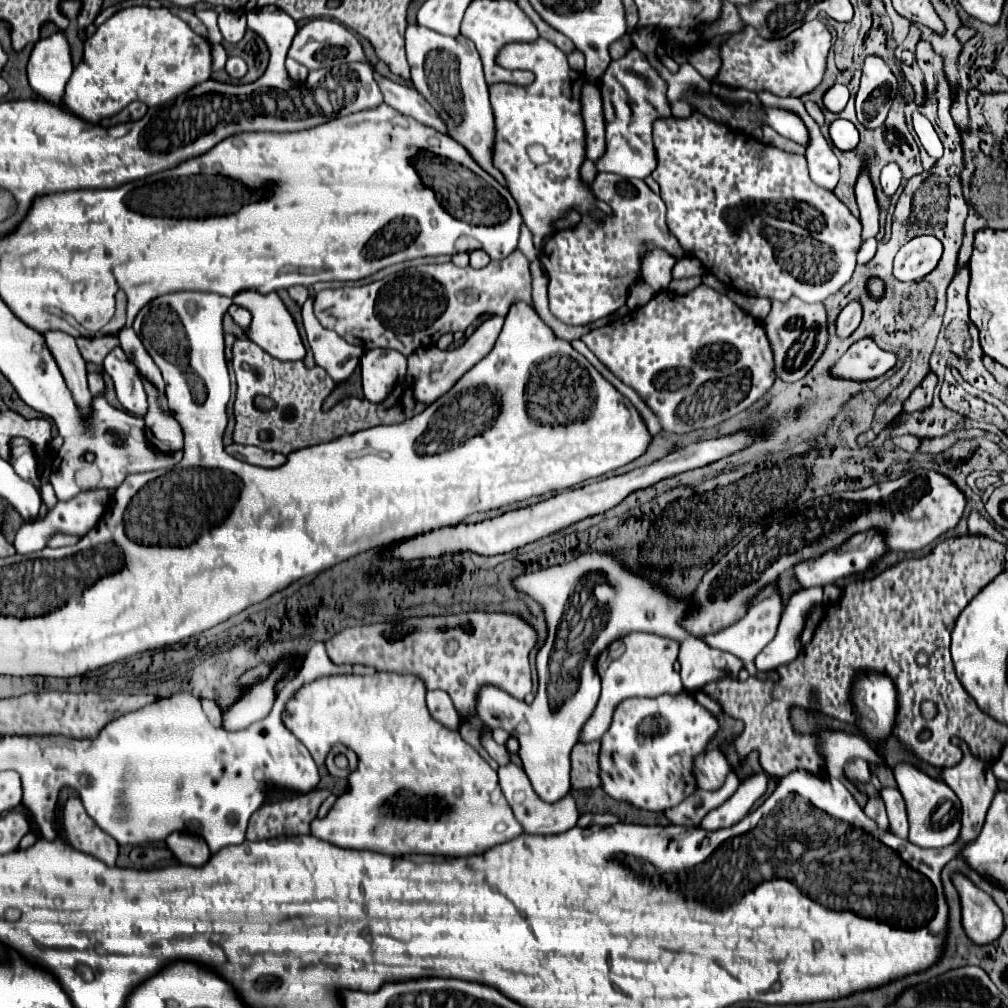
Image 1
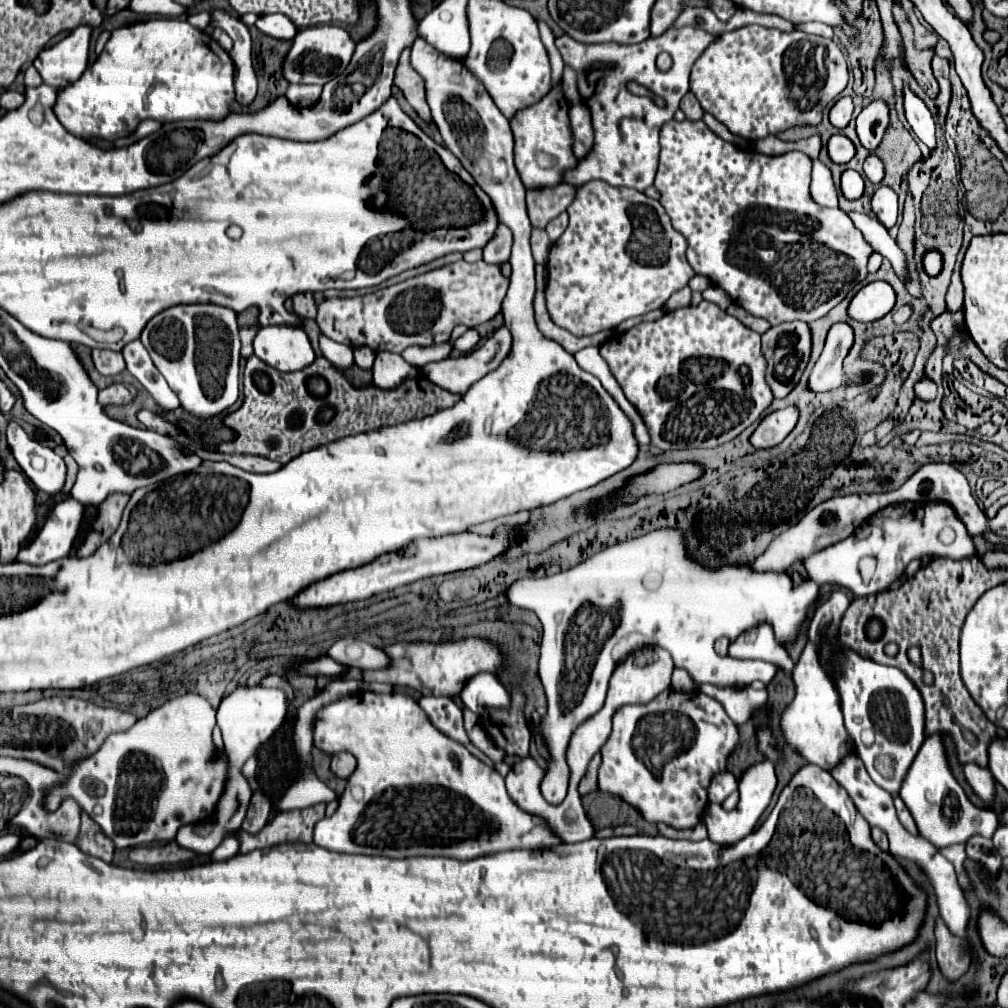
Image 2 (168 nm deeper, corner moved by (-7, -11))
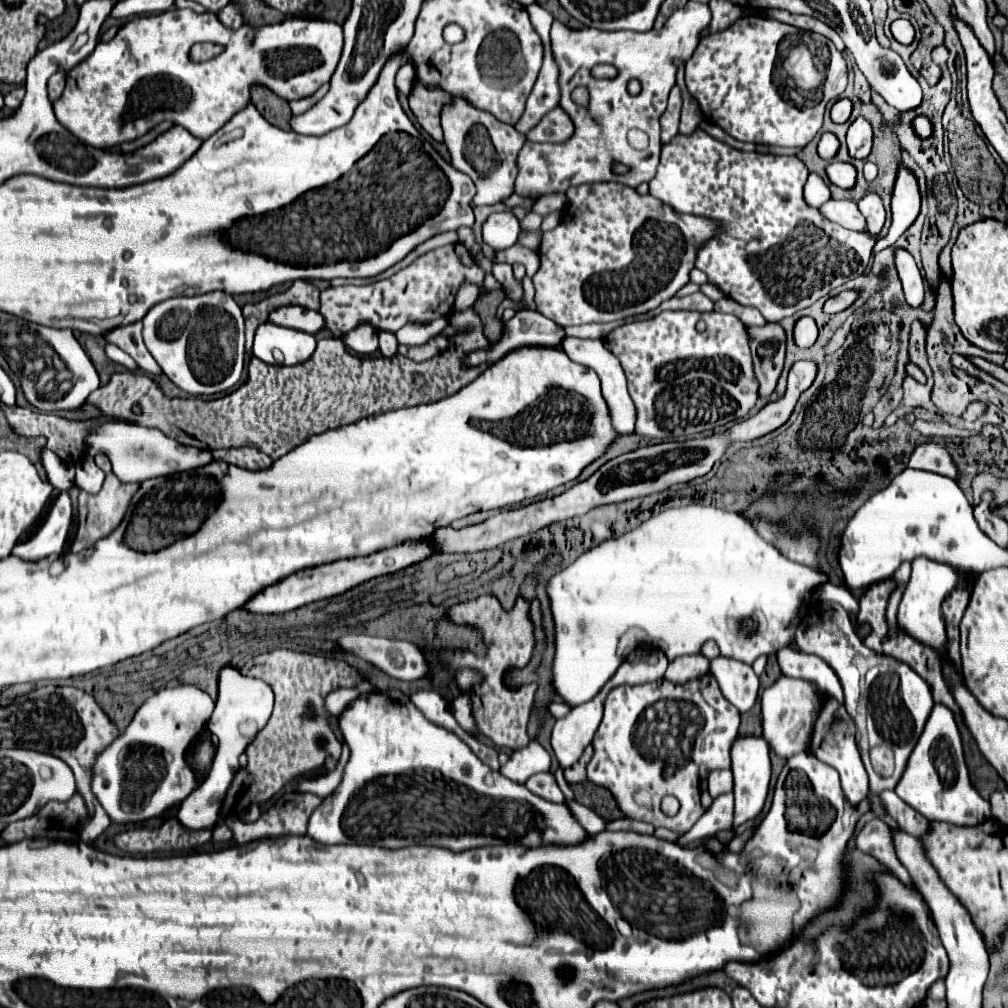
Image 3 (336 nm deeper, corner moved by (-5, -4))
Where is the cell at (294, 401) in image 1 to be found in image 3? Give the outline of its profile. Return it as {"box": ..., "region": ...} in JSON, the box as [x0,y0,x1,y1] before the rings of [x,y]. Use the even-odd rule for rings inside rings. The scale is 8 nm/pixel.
{"box":[1,308,487,462],"region":[[[467,308],[465,312],[455,312],[449,318],[449,324],[455,328],[465,328],[471,326],[473,330],[469,334],[457,334],[453,340],[453,346],[439,354],[433,356],[431,360],[417,364],[401,354],[397,354],[393,360],[383,360],[383,358],[357,358],[353,354],[349,354],[349,350],[345,348],[345,344],[339,338],[325,338],[317,342],[317,350],[315,354],[297,366],[269,366],[265,362],[261,362],[259,358],[253,358],[249,362],[249,378],[245,384],[241,384],[233,394],[225,396],[225,398],[217,398],[217,400],[201,400],[201,398],[167,398],[161,388],[145,374],[135,374],[135,372],[121,372],[121,374],[113,374],[109,384],[97,388],[91,396],[89,402],[95,404],[99,410],[103,410],[103,418],[97,420],[87,420],[87,422],[69,422],[65,418],[59,418],[55,414],[41,414],[41,412],[33,412],[29,408],[5,408],[1,404],[1,408],[5,410],[5,416],[9,420],[9,424],[13,426],[13,430],[21,436],[45,436],[47,438],[47,448],[53,450],[57,456],[61,456],[65,462],[75,462],[77,456],[81,456],[83,452],[83,438],[89,434],[89,430],[99,424],[101,420],[125,420],[125,422],[135,422],[141,426],[153,426],[159,428],[165,436],[169,438],[177,438],[181,444],[189,444],[189,446],[199,446],[205,450],[217,450],[217,448],[237,448],[237,446],[255,446],[261,452],[265,452],[267,456],[271,456],[273,460],[281,458],[283,454],[291,452],[293,448],[297,448],[299,444],[305,442],[305,438],[313,436],[313,434],[321,434],[325,430],[331,428],[339,428],[345,426],[349,422],[357,422],[361,418],[367,416],[375,416],[375,414],[383,414],[389,410],[399,410],[399,408],[407,408],[407,406],[417,406],[417,404],[431,404],[437,402],[441,398],[447,398],[455,392],[459,392],[463,386],[467,386],[469,382],[473,382],[481,370],[485,370],[487,366],[483,364],[481,368],[465,368],[463,366],[463,358],[469,354],[469,350],[479,350],[487,346],[487,338],[483,336],[483,326],[479,316],[473,312],[473,308]],[[133,404],[141,406],[141,414],[133,414],[131,408]]]}

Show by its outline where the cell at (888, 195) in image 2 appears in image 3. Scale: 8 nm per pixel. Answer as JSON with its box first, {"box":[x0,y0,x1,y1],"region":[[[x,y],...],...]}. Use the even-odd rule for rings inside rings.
{"box":[649,128,886,322],"region":[[[695,128],[691,134],[677,134],[661,148],[661,162],[655,178],[649,182],[649,192],[681,214],[701,214],[705,218],[717,220],[721,228],[697,250],[695,268],[703,270],[709,282],[717,284],[717,288],[721,288],[723,294],[735,302],[757,308],[767,322],[779,322],[803,308],[809,308],[833,288],[861,276],[869,264],[875,244],[870,234],[879,233],[886,219],[881,196],[869,192],[863,200],[859,200],[868,233],[845,230],[839,224],[833,224],[821,216],[817,208],[807,206],[803,198],[807,176],[809,170],[797,156],[741,152],[709,136],[705,130]],[[839,248],[851,248],[855,256],[851,256],[851,252],[839,252]]]}

